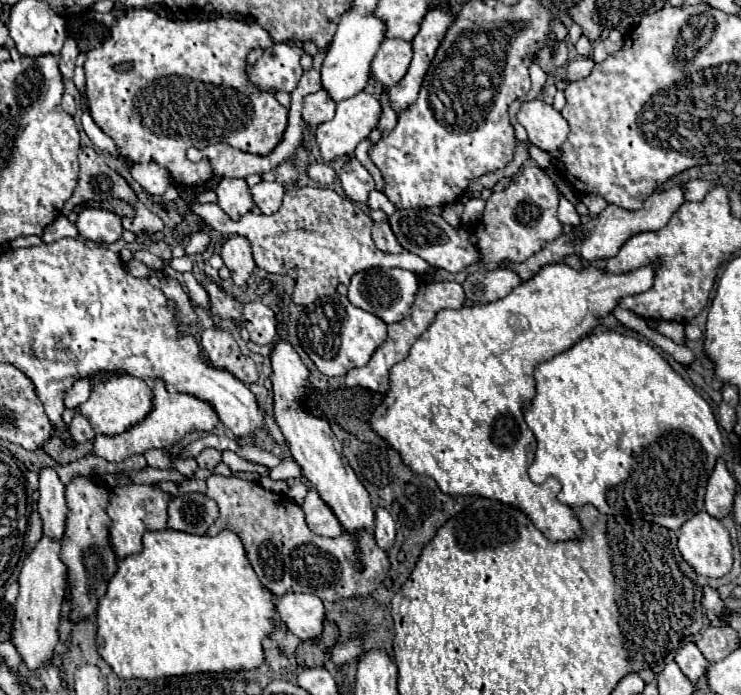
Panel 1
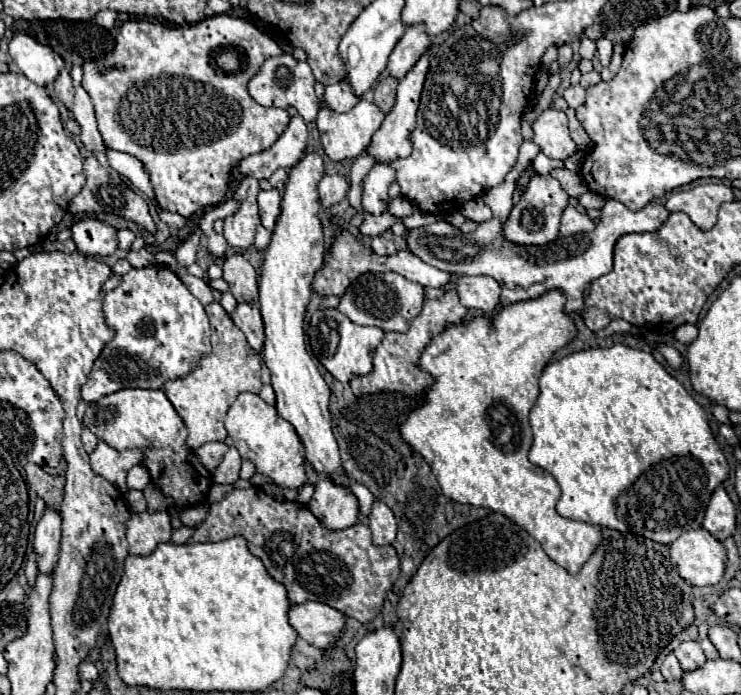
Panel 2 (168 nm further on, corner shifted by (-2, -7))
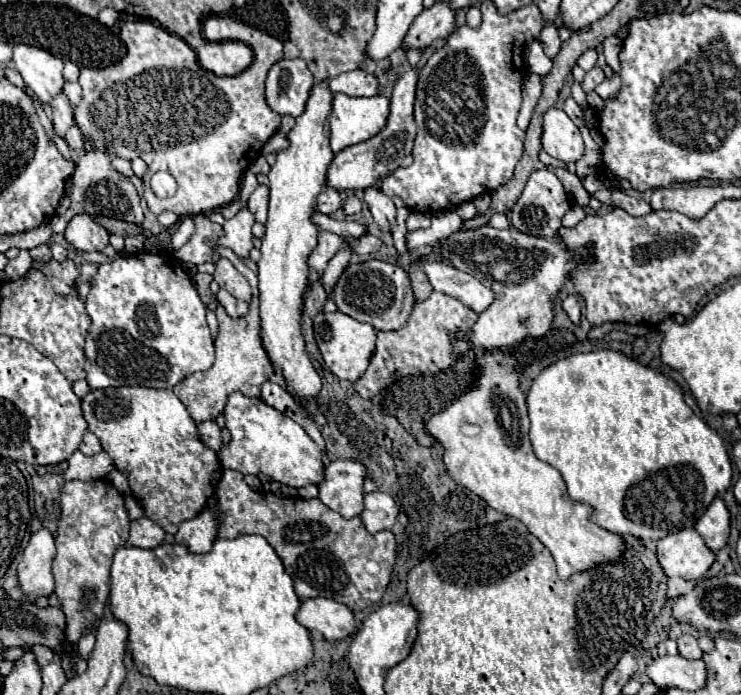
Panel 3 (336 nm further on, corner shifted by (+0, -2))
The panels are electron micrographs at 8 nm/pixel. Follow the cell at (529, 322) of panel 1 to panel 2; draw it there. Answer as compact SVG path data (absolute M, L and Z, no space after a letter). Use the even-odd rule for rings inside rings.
M551 290L535 300L505 306L493 318L475 318L469 324L447 326L421 354L421 368L435 376L435 384L429 388L421 408L413 410L403 422L401 436L429 462L447 498L483 506L511 518L543 546L551 560L569 574L577 574L597 550L603 538L601 528L559 516L555 510L555 504L561 498L557 480L527 458L533 444L529 410L539 396L539 376L553 352L563 348L575 336L575 322L565 314L563 306L565 296L559 290Z

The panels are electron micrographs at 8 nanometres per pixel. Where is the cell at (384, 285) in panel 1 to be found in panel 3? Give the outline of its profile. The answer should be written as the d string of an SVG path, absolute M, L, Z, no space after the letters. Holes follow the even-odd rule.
M365 261L357 265L347 265L333 289L333 301L337 309L361 323L373 325L377 331L395 331L401 329L415 305L415 295L411 279L405 269L389 261Z

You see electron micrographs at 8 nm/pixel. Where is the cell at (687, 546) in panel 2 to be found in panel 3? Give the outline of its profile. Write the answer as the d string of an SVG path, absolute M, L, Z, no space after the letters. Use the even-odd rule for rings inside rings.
M683 529L679 533L663 537L657 543L657 559L669 577L679 575L679 577L691 581L691 579L703 579L705 577L705 573L709 571L709 567L715 561L715 553L705 545L703 537L695 529Z

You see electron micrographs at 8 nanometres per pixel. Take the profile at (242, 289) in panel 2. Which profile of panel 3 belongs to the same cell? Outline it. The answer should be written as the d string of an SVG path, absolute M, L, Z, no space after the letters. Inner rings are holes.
M219 259L217 261L217 269L213 273L213 279L219 283L219 287L227 289L233 297L243 299L243 301L251 301L253 293L251 293L251 285L247 283L247 279L233 267L233 263L229 259Z

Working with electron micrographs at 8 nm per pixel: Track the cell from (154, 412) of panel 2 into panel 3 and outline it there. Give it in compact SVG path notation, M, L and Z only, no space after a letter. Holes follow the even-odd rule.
M117 387L89 391L83 399L83 417L89 431L101 441L101 447L111 455L115 469L129 477L135 499L145 509L145 515L157 521L167 533L175 535L179 523L197 517L207 499L215 493L219 477L223 473L217 453L205 449L197 437L197 427L189 417L185 405L173 395L171 389L147 389L147 387Z

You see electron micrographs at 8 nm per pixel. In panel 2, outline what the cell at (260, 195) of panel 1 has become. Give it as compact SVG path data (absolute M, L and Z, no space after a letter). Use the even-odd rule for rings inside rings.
M275 188L261 190L257 196L257 204L259 204L259 214L261 214L261 224L267 230L273 230L281 212L281 194Z

